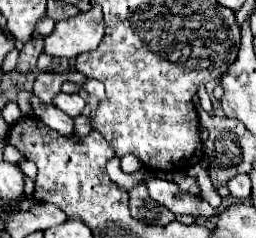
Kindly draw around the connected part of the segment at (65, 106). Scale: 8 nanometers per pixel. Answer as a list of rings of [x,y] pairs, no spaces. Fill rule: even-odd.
[[[60,92],[56,98],[54,98],[54,106],[56,108],[60,108],[62,112],[66,112],[68,116],[72,116],[72,118],[76,118],[80,112],[82,112],[82,108],[84,108],[84,98],[80,96],[80,94],[64,94],[64,92]]]

